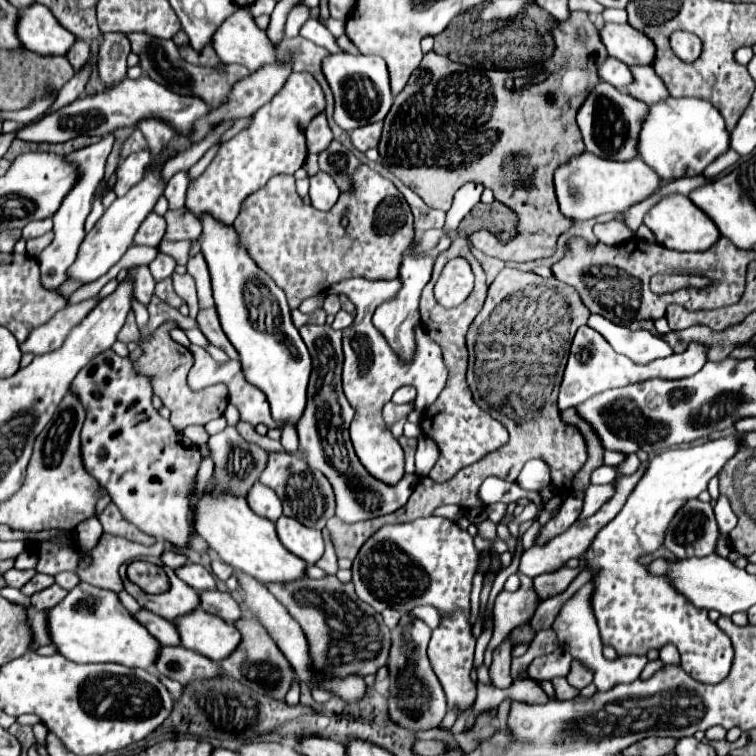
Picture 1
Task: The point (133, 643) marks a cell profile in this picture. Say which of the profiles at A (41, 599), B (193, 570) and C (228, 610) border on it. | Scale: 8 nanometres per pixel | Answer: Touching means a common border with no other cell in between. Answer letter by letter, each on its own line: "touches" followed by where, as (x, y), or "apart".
A: touches (59, 602)
B: apart
C: apart

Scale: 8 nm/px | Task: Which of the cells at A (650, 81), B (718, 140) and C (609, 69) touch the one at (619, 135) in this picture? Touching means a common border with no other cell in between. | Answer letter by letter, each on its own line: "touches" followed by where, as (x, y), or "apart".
A: touches (638, 99)
B: touches (640, 131)
C: touches (614, 87)

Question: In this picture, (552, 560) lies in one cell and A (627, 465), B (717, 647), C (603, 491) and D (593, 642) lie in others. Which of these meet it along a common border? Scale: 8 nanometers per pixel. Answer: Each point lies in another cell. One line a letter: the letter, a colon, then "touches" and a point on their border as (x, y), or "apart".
A: touches (633, 472)
B: touches (618, 511)
C: touches (602, 503)
D: apart

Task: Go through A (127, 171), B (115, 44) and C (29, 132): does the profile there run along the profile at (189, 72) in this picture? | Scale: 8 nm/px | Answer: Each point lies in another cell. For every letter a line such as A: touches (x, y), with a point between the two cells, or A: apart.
A: apart
B: touches (129, 41)
C: touches (177, 92)

